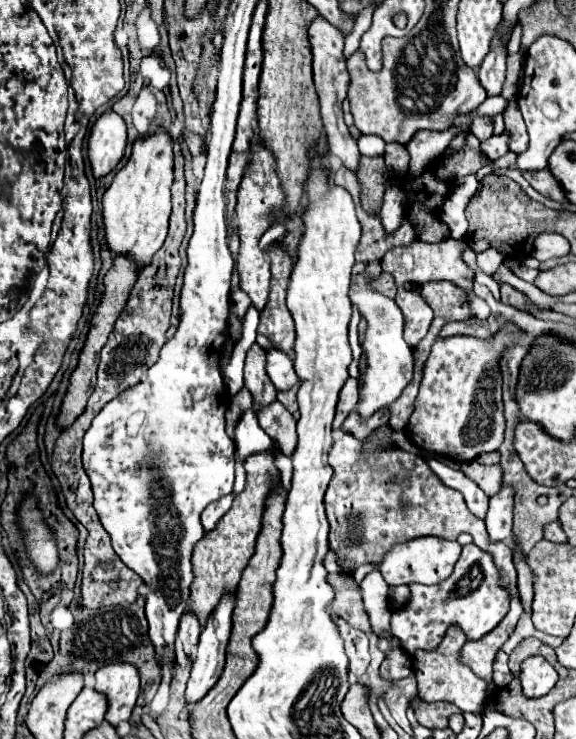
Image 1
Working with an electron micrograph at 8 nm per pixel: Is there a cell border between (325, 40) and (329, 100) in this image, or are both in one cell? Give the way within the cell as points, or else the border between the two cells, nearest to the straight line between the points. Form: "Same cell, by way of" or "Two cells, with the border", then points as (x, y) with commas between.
Same cell, by way of (328, 70)

